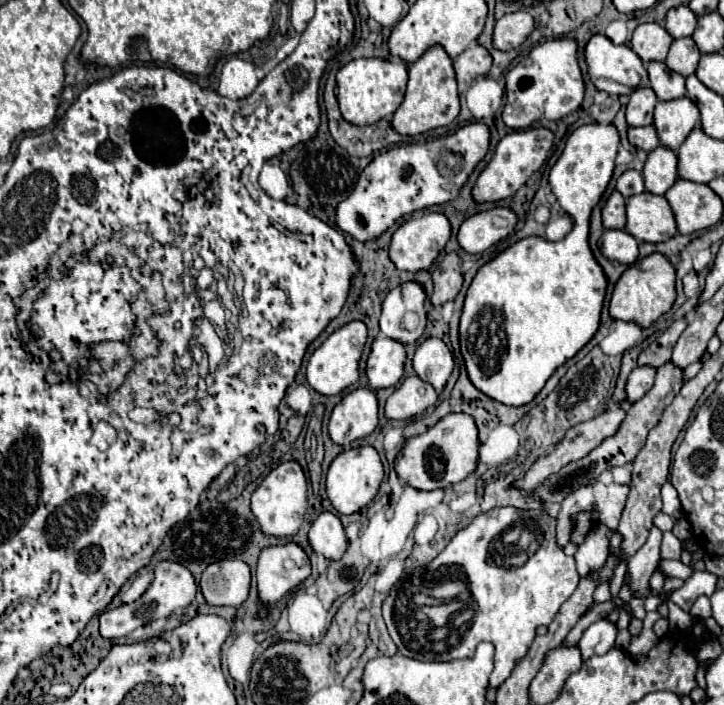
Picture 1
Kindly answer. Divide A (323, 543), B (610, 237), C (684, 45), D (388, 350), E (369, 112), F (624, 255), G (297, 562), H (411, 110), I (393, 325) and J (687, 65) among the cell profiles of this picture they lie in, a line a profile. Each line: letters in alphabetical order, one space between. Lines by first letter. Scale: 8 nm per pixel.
A
B F
C J
D
E
G
H
I

